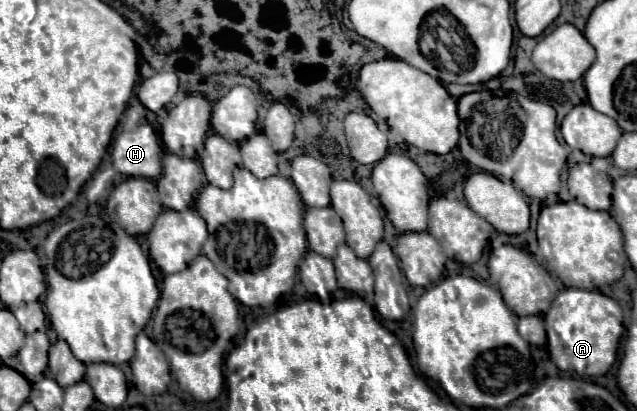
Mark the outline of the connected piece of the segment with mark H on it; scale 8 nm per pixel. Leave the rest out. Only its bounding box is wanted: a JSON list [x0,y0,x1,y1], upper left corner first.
[112,124,162,180]

